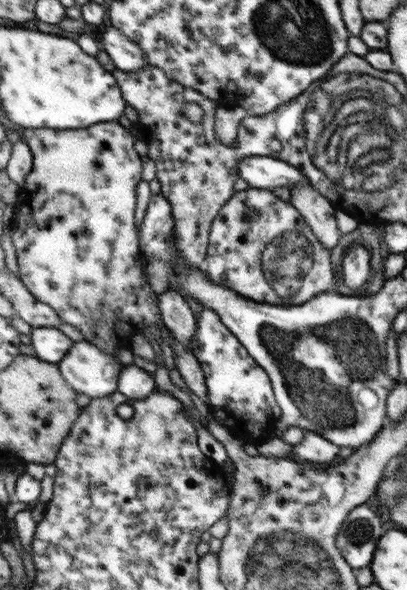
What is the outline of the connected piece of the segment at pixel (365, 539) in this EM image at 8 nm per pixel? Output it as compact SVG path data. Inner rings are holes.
M362 504L351 510L349 517L341 524L337 547L343 560L351 563L350 567L360 569L371 561L375 541L383 535L379 519L385 517L375 515L371 508Z

